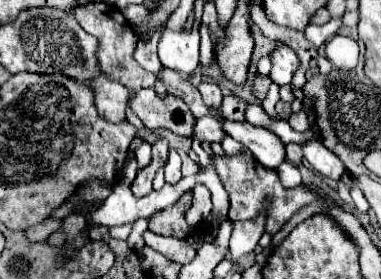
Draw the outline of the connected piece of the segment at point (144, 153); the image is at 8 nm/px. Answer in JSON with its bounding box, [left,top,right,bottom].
[136,140,152,168]

